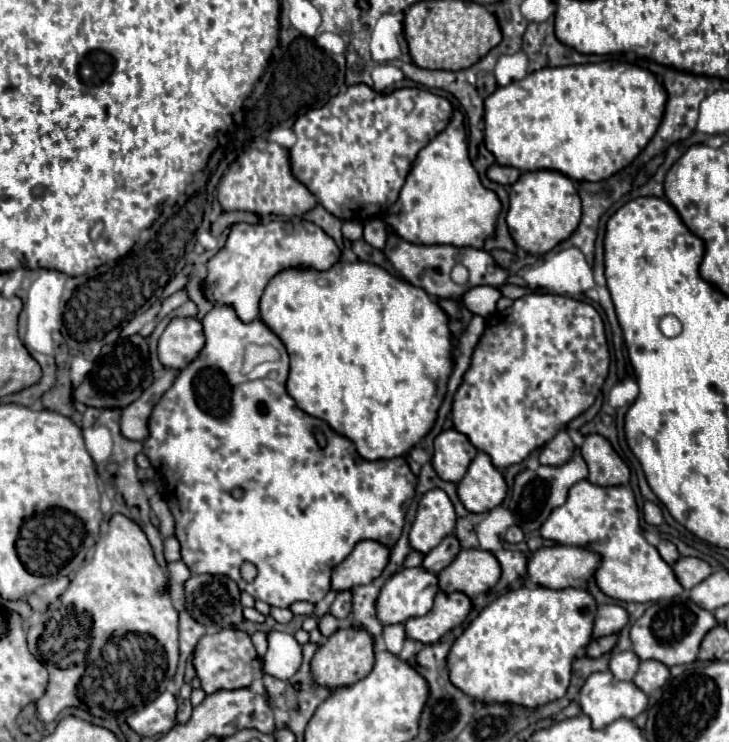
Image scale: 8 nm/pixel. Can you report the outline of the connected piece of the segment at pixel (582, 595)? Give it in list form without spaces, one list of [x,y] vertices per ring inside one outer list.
[[[541,585],[519,587],[507,591],[489,603],[463,631],[463,635],[453,643],[449,653],[449,673],[451,681],[459,685],[469,697],[483,703],[511,701],[527,707],[541,707],[565,695],[571,679],[571,663],[575,653],[593,639],[593,621],[597,613],[597,603],[593,595],[585,589],[547,589]]]

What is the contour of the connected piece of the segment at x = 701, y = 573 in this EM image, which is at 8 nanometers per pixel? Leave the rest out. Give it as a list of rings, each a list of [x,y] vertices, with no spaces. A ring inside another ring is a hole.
[[[681,557],[675,565],[673,565],[673,571],[677,575],[677,579],[681,581],[681,585],[685,589],[691,589],[695,587],[697,583],[701,583],[703,579],[707,579],[711,575],[711,565],[703,559],[697,559],[697,557]]]

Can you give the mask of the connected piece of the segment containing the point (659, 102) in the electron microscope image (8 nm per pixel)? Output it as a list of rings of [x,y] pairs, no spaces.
[[[603,61],[603,63],[589,63],[589,65],[543,67],[539,71],[529,73],[521,81],[513,81],[513,83],[509,83],[505,87],[497,87],[497,91],[491,93],[491,97],[487,97],[487,101],[485,101],[485,145],[501,165],[511,165],[511,167],[517,167],[519,171],[553,169],[553,171],[561,171],[563,175],[567,175],[567,177],[571,177],[575,181],[601,181],[601,179],[611,177],[613,173],[621,171],[623,167],[627,167],[639,155],[639,151],[649,143],[649,139],[655,135],[655,131],[657,131],[657,127],[661,123],[665,103],[667,103],[667,91],[663,89],[663,85],[657,83],[655,75],[651,71],[647,71],[647,69],[641,69],[641,67],[631,65],[631,63]]]

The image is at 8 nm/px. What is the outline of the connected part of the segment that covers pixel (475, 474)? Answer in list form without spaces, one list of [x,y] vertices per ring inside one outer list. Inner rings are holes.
[[[477,453],[457,485],[459,499],[471,513],[495,509],[507,495],[507,483],[487,453]]]

